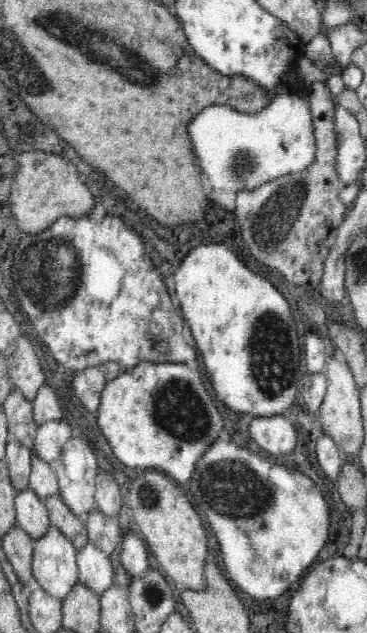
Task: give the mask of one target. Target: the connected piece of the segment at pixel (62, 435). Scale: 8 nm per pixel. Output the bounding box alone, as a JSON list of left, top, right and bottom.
[32,420,71,464]

